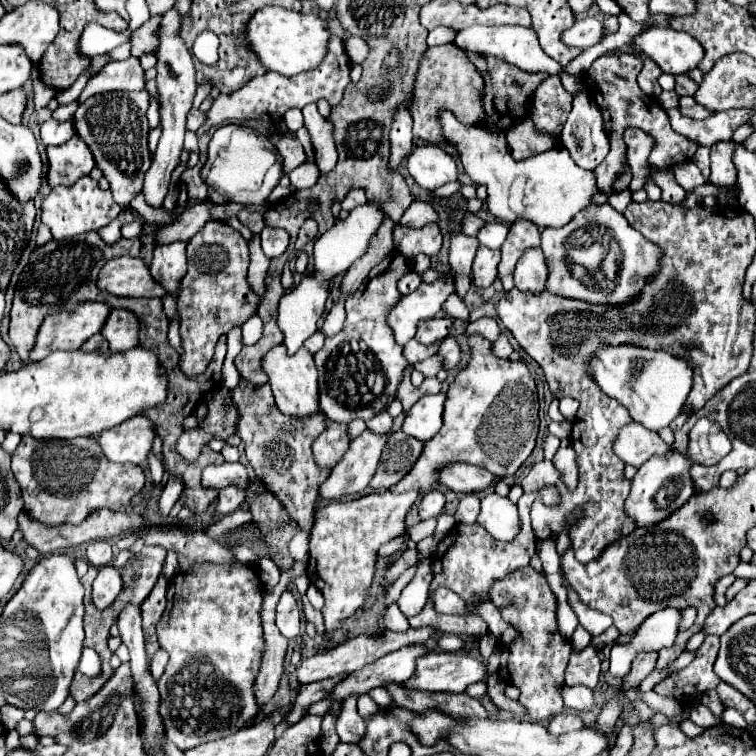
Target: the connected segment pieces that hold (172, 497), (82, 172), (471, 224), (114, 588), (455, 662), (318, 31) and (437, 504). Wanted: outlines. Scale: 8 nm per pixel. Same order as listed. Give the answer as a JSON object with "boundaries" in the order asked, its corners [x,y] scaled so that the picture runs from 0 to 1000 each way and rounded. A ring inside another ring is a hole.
{"boundaries":[[[[229,626],[229,628],[224,631],[224,636],[221,636],[216,652],[213,652],[213,660],[210,660],[210,673],[213,673],[216,681],[224,681],[226,671],[229,671],[229,665],[234,663],[234,657],[237,657],[239,649],[242,649],[242,634],[239,634],[239,628],[231,628],[231,626]]],[[[97,179],[89,189],[78,194],[62,194],[62,213],[65,247],[97,245],[107,234],[118,231],[126,221],[126,210],[104,179]]],[[[615,284],[612,287],[612,303],[615,303],[615,311],[620,313],[631,313],[631,303],[636,303],[636,298],[642,298],[644,292],[639,292],[636,287],[631,284]]],[[[142,747],[139,753],[131,753],[131,761],[123,769],[123,800],[134,808],[149,800],[160,782],[160,763],[157,758]]],[[[573,861],[552,874],[552,890],[536,901],[536,909],[610,917],[620,906],[642,901],[644,893],[644,880],[623,866]]],[[[348,9],[332,22],[327,46],[332,65],[340,70],[343,81],[353,89],[353,94],[366,94],[372,99],[385,102],[393,97],[419,91],[419,86],[427,81],[433,70],[438,41],[433,25],[425,25],[422,20],[401,20],[374,9]]],[[[578,647],[567,649],[560,660],[557,660],[557,668],[554,668],[554,681],[557,687],[570,687],[570,684],[581,684],[583,676],[589,671],[589,655]]]]}

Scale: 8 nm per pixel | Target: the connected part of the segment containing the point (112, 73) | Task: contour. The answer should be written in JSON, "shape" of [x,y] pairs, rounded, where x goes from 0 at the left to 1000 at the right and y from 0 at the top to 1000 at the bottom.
{"shape":[[[171,75],[165,81],[142,83],[136,94],[131,94],[115,110],[115,115],[104,126],[104,134],[112,134],[115,128],[139,120],[184,120],[184,118],[192,118],[189,91],[184,86],[184,78]]]}

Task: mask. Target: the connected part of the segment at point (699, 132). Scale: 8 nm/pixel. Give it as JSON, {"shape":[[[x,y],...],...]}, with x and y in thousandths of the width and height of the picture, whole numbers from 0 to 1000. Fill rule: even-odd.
{"shape":[[[897,142],[882,144],[881,148],[888,160],[888,168],[898,179],[906,179],[917,189],[940,194],[946,189],[964,187],[970,173],[991,157],[996,144],[964,144],[964,147],[943,149],[940,155],[930,157],[930,160],[911,157],[901,151]]]}

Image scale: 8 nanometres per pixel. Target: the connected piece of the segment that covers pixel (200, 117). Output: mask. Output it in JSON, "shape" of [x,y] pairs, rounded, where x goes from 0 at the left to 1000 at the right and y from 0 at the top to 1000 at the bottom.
{"shape":[[[253,144],[250,155],[247,155],[247,171],[261,173],[271,163],[271,155],[274,155],[274,149],[269,149],[266,144]]]}

